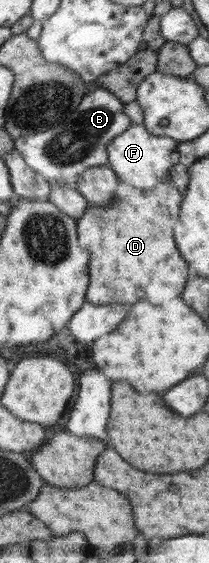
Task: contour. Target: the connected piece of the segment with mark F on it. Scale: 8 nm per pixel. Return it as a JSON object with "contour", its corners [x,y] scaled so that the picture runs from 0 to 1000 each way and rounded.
{"contour":[[[627,220],[622,226],[555,242],[512,258],[517,288],[560,313],[598,327],[675,337],[742,334],[813,316],[813,300],[856,290],[852,252],[809,243],[722,238],[679,220]]]}

